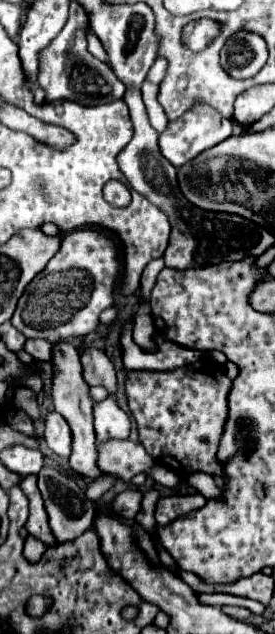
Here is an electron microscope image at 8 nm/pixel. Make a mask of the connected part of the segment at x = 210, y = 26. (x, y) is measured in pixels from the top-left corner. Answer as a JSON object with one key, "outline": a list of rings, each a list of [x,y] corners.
{"outline":[[[209,19],[191,21],[185,27],[185,45],[189,45],[191,49],[203,49],[205,45],[209,45],[209,41],[213,41],[217,33],[219,33],[219,25],[215,21]]]}

